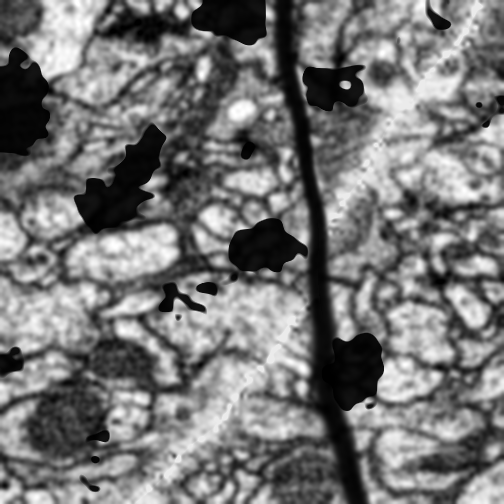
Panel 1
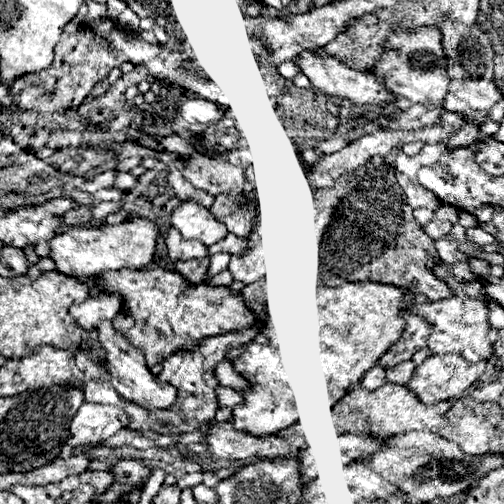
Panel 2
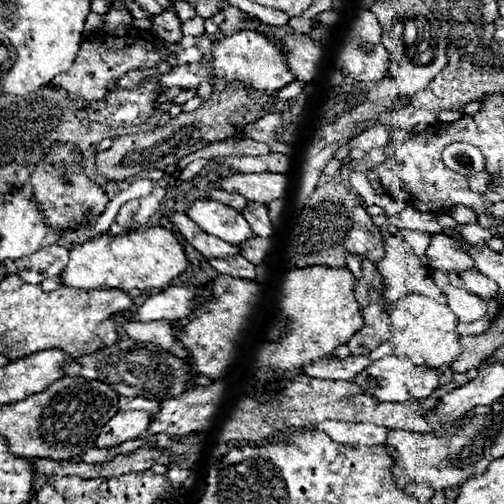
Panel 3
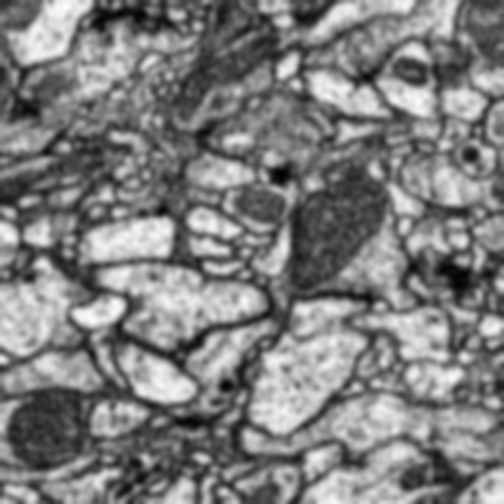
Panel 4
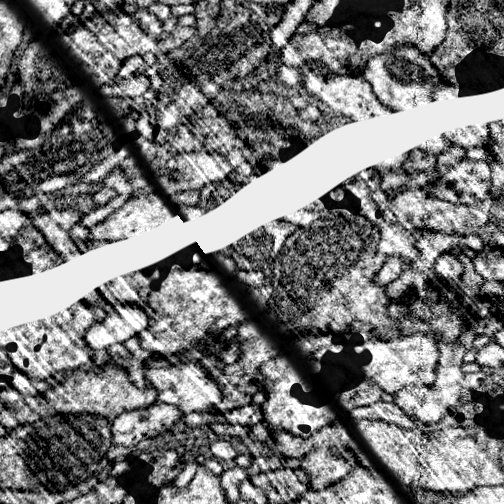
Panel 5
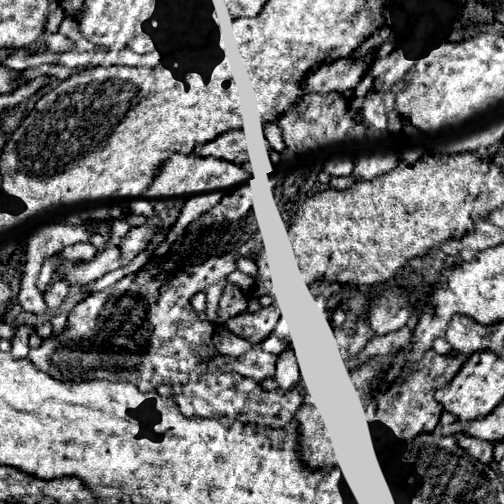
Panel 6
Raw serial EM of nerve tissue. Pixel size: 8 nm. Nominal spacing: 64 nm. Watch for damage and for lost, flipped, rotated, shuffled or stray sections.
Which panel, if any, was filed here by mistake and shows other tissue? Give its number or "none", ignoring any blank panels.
6

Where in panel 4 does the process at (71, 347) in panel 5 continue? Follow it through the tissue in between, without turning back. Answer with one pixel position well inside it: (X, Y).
(23, 316)

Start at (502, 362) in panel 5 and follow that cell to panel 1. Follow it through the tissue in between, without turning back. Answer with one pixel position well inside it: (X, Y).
(476, 314)

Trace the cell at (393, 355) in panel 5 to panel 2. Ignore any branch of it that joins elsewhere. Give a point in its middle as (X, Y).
(460, 323)

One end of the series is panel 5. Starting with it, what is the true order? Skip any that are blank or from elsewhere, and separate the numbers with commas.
5, 4, 2, 1, 3

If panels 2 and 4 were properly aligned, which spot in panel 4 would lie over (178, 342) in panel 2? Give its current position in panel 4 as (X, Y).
(204, 334)

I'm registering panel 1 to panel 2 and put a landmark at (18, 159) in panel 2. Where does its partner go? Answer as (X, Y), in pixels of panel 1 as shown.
(61, 154)

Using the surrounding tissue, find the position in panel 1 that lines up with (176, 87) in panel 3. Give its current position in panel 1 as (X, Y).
(178, 84)

